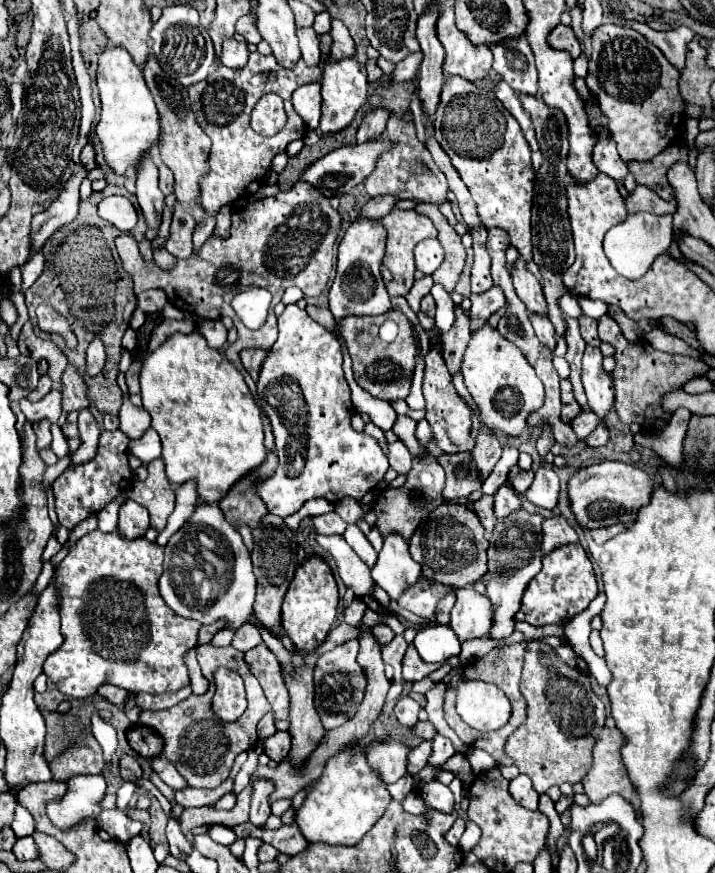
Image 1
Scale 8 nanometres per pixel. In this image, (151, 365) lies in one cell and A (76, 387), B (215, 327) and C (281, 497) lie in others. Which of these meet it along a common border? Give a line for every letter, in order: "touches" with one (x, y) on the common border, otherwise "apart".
A: apart
B: touches (207, 341)
C: touches (257, 402)

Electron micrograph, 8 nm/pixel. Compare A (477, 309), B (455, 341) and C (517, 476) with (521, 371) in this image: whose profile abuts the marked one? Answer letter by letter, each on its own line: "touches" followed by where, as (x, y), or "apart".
A: touches (479, 326)
B: touches (464, 351)
C: apart

